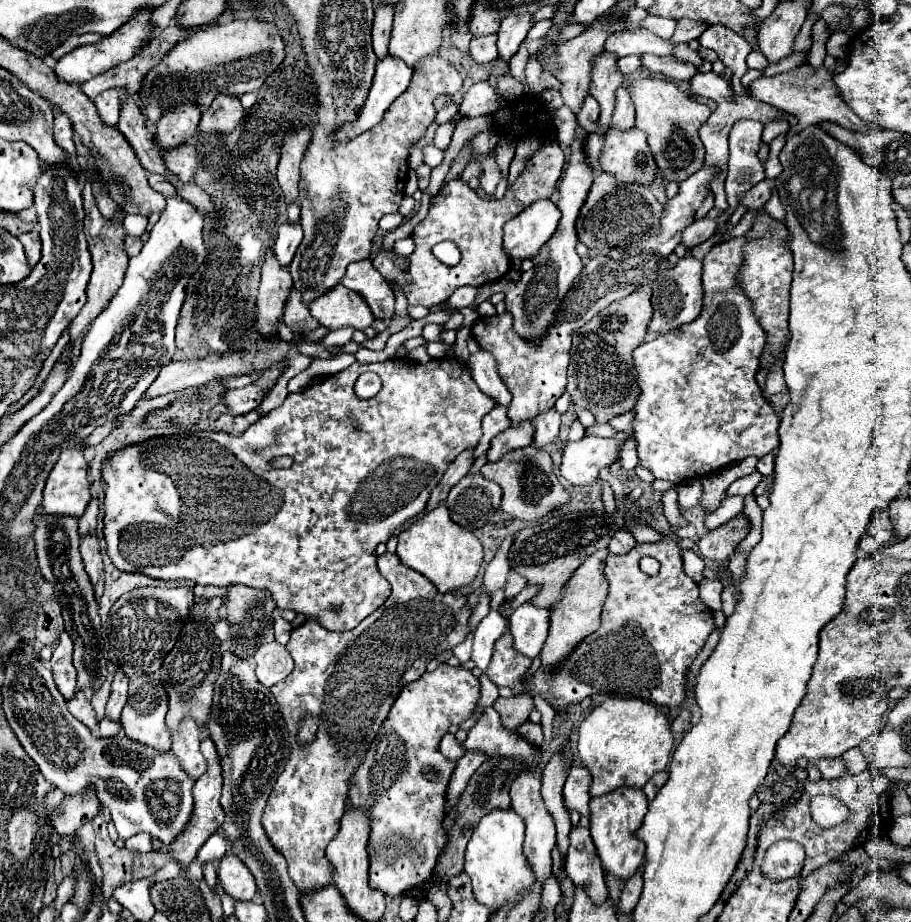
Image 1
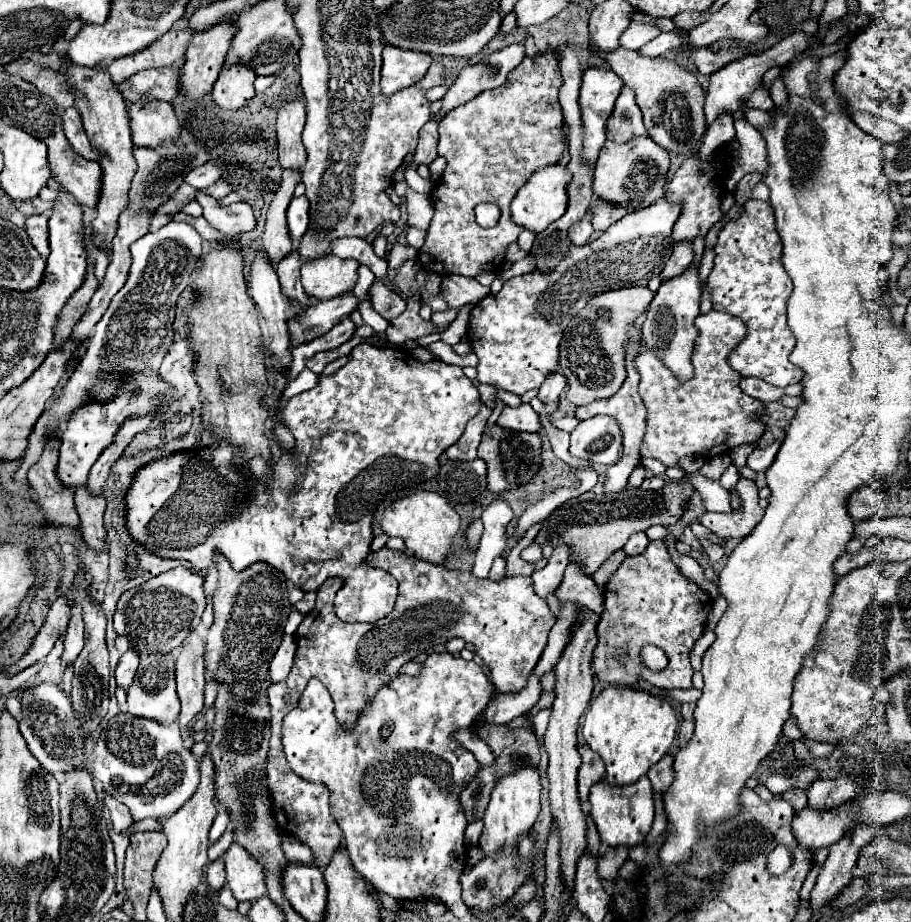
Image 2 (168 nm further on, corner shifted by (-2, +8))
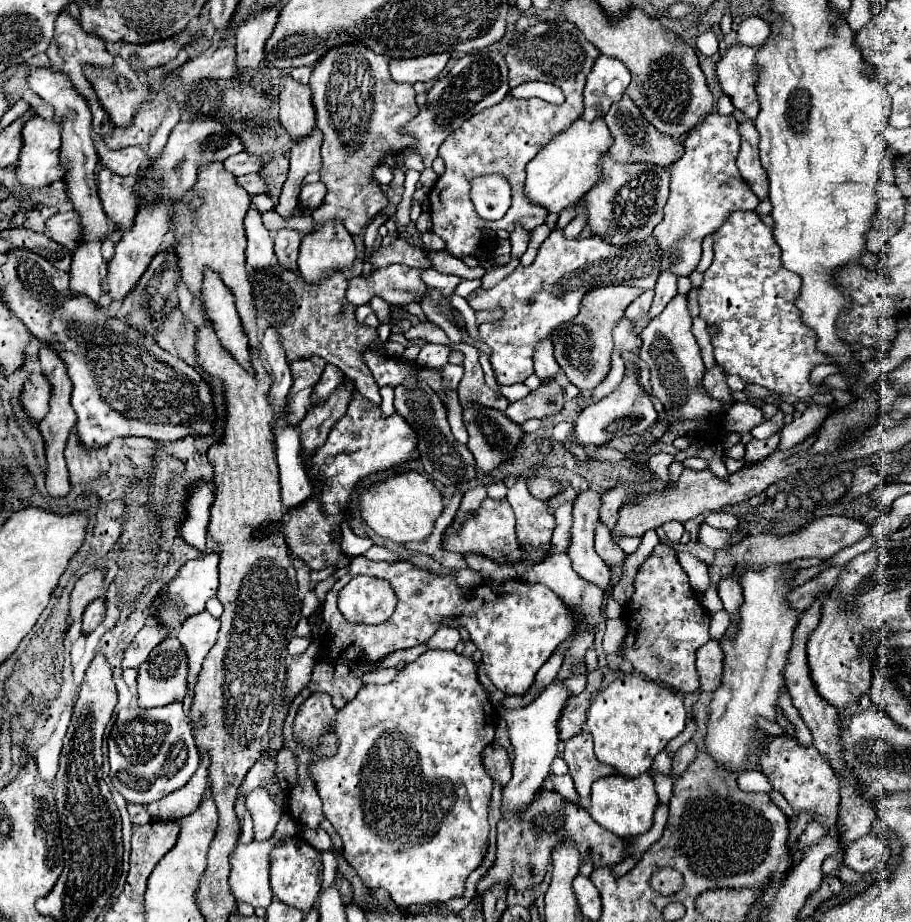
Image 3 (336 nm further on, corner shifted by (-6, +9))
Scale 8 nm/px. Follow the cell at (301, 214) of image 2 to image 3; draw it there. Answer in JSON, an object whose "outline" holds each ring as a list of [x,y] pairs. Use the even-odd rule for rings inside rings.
{"outline":[[[322,181],[312,183],[312,185],[302,185],[302,191],[300,191],[300,205],[302,205],[304,209],[314,211],[314,209],[322,203],[324,195],[326,195],[326,185],[324,185]]]}

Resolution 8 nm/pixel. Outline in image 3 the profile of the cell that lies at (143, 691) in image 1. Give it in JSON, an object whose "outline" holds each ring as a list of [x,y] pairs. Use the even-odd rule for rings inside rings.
{"outline":[[[176,637],[164,639],[160,645],[156,645],[146,663],[138,667],[138,707],[150,709],[150,707],[164,707],[172,701],[182,701],[188,693],[186,687],[186,651],[182,651],[182,643],[178,643]]]}

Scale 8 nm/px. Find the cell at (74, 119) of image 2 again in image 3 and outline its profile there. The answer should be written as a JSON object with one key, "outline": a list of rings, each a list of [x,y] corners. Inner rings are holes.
{"outline":[[[104,141],[98,143],[98,155],[102,157],[102,165],[118,175],[136,175],[142,163],[146,161],[146,153],[142,147],[126,147],[120,151],[110,151]]]}

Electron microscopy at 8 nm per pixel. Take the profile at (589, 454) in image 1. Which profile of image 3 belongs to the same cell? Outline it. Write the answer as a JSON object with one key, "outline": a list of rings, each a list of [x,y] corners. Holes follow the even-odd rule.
{"outline":[[[638,369],[634,373],[626,373],[622,383],[604,399],[596,401],[594,405],[586,407],[578,421],[576,421],[576,435],[582,443],[592,443],[592,445],[608,445],[610,439],[620,437],[620,435],[644,435],[646,429],[658,419],[658,413],[654,409],[654,403],[646,389],[640,385],[640,373]]]}

